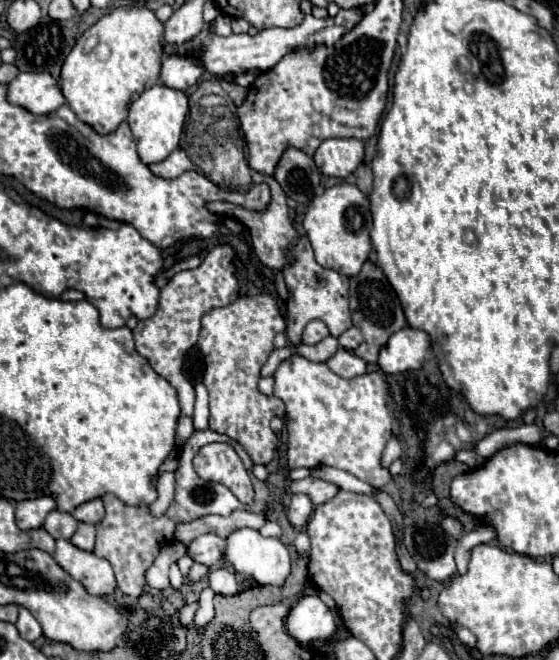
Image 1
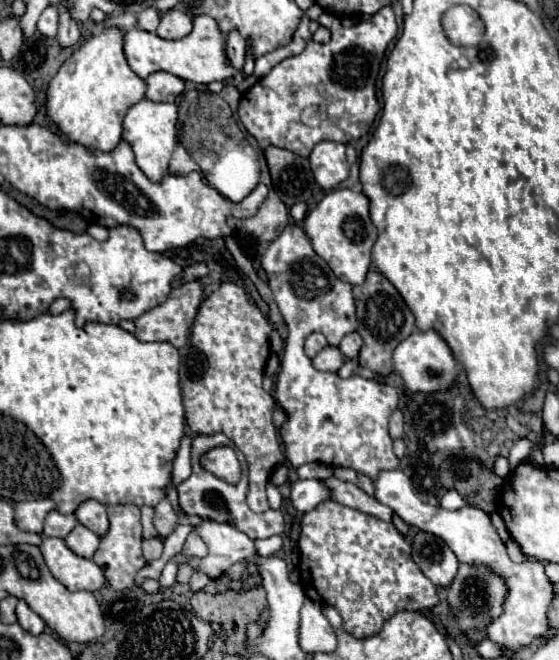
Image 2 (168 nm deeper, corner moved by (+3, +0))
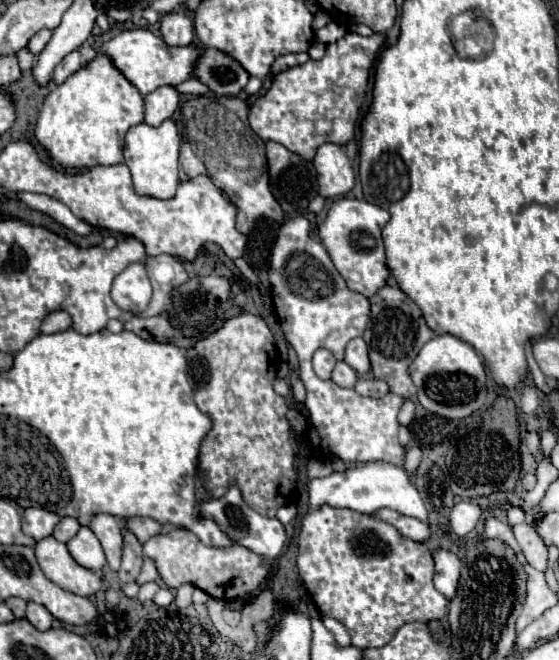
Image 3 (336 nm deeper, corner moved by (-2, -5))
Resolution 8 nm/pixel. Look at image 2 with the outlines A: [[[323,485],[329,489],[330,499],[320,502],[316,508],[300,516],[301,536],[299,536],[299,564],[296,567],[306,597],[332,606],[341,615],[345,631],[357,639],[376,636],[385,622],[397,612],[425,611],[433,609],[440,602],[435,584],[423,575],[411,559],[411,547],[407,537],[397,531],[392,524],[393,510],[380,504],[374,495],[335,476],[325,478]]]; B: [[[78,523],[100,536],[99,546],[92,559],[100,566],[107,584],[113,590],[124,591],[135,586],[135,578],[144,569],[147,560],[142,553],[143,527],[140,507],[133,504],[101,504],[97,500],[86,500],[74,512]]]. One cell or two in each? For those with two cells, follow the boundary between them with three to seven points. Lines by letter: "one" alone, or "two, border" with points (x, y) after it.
A: two, border (330, 499), (346, 506), (355, 507), (386, 521), (391, 521)
B: two, border (106, 505), (105, 511), (108, 527), (100, 536)

